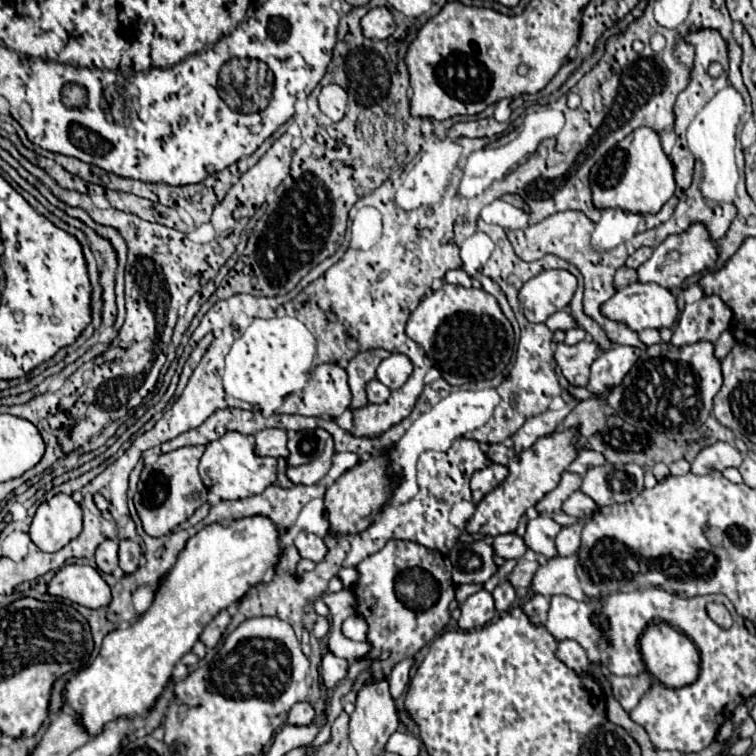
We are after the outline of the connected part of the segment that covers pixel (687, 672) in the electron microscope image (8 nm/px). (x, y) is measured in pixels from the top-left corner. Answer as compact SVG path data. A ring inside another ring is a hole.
M653 622L649 624L641 638L639 638L639 650L641 658L649 658L649 672L653 678L657 678L661 684L669 688L681 688L697 680L699 674L699 650L697 646L679 630L665 622Z

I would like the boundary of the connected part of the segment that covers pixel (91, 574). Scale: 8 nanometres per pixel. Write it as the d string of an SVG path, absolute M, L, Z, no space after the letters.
M69 564L55 572L47 584L47 594L67 598L87 608L101 608L111 600L111 590L101 574L95 568L81 564Z

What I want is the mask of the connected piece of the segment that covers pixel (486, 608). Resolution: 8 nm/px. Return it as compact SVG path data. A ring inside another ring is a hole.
M481 588L477 594L469 596L463 602L461 618L459 618L459 628L461 630L471 630L471 628L485 626L487 622L491 622L495 618L495 614L497 614L497 610L495 610L491 592Z

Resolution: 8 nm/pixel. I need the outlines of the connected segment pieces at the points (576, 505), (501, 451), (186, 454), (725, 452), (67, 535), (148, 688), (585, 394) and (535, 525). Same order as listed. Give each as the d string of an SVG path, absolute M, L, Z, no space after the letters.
M581 490L573 492L573 496L569 496L563 504L563 512L569 516L577 516L577 518L591 518L591 514L597 510L597 504L593 504L593 500L589 500L589 496L585 496Z
M491 444L487 456L489 456L489 460L493 460L493 462L507 464L507 448L505 448L503 444Z
M185 446L185 448L177 448L173 452L161 454L161 456L157 456L155 462L145 464L145 468L141 472L141 480L139 480L139 492L135 494L133 500L135 500L139 518L143 522L143 528L149 536L165 536L175 526L185 522L201 504L207 502L207 488L201 482L201 476L197 472L197 464L199 464L201 456L203 456L203 446Z
M715 442L711 446L705 446L697 458L691 462L691 472L693 474L709 474L711 470L723 472L729 466L739 468L743 462L741 452L731 446L729 442Z
M57 494L43 502L31 522L29 536L43 552L57 552L81 532L81 508L67 496Z
M257 514L233 520L229 526L217 522L209 524L185 542L185 548L179 552L175 566L165 574L163 584L155 592L151 608L145 614L141 614L135 624L109 632L103 640L101 652L95 658L95 662L67 682L65 704L69 704L83 716L83 726L89 734L99 734L109 720L115 720L119 716L137 718L145 710L145 706L149 708L155 704L157 696L163 692L165 684L171 678L173 666L193 648L203 628L221 610L227 610L231 604L239 602L251 588L261 584L265 572L279 564L283 554L279 540L281 532L273 524L273 520Z
M559 376L559 384L563 386L563 390L567 390L573 398L577 398L577 400L587 400L587 398L591 398L593 394L587 390L587 388L577 388L577 386L571 386L567 380L565 380L565 376Z
M539 514L537 518L531 518L527 522L527 532L525 532L523 540L533 552L543 554L547 558L553 558L553 556L557 556L555 536L559 530L561 530L561 526L553 518Z

